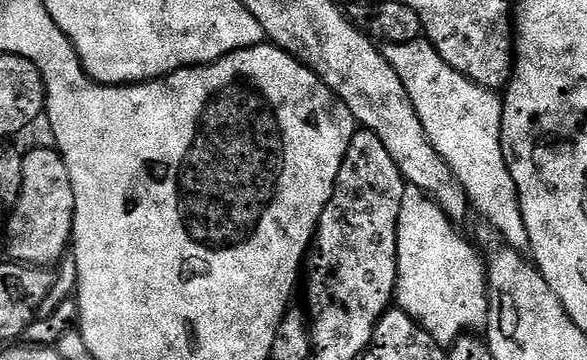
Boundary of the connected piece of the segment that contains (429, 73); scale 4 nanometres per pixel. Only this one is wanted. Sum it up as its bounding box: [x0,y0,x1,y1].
[385,38,529,249]

